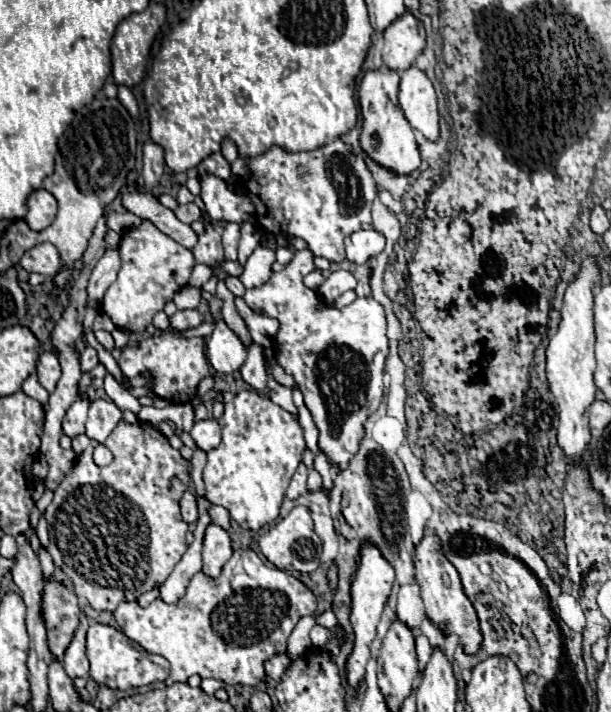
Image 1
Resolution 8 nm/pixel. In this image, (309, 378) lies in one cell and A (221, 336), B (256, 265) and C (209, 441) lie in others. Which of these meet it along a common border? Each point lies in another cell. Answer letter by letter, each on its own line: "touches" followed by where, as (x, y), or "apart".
A: apart
B: touches (263, 284)
C: apart

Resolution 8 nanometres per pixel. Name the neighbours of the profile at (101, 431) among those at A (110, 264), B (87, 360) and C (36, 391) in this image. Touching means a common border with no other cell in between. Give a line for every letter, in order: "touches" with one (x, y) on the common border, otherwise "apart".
A: apart
B: apart
C: apart

